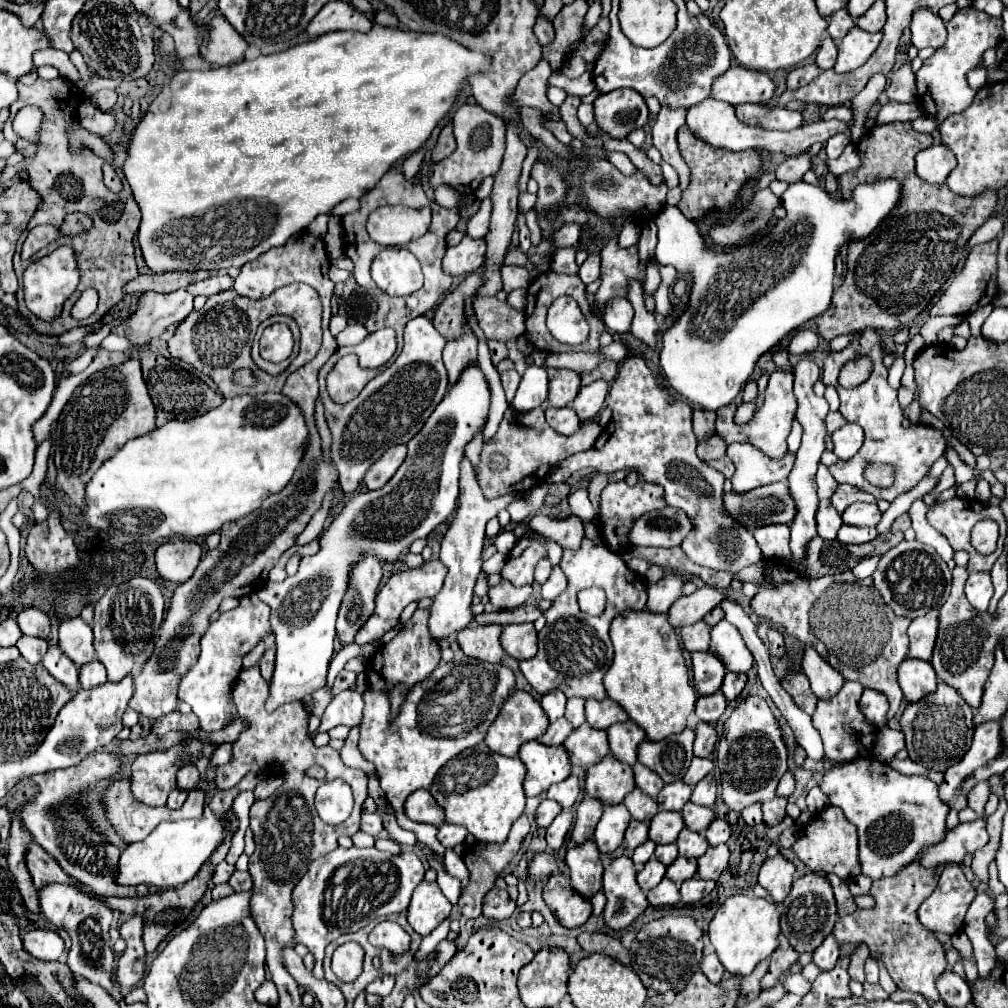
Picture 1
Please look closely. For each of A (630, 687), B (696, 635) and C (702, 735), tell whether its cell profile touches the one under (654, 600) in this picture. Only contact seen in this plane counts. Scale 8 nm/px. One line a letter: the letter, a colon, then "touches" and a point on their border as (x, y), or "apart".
A: touches (655, 613)
B: apart
C: apart

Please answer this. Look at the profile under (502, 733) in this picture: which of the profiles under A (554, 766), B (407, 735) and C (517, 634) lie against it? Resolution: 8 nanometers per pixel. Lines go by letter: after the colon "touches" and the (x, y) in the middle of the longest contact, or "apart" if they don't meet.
A: touches (523, 744)
B: touches (497, 714)
C: apart

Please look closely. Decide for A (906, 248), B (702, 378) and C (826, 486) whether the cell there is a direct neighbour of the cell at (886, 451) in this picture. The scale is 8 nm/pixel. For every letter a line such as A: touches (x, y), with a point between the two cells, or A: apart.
A: touches (868, 328)
B: apart
C: touches (832, 475)

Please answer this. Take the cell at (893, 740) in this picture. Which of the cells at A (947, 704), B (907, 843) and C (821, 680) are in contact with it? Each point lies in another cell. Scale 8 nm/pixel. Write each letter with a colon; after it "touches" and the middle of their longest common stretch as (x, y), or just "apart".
A: touches (904, 737)
B: touches (878, 760)
C: apart

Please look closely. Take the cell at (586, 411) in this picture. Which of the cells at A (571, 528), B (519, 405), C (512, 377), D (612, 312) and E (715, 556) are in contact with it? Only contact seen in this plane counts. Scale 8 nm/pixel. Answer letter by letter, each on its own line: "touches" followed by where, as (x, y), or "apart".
A: apart
B: apart
C: apart
D: apart
E: touches (606, 396)

